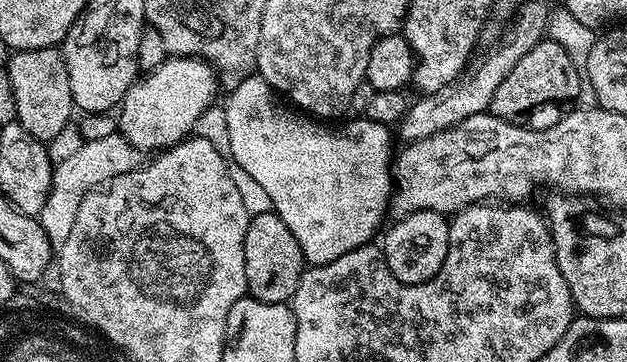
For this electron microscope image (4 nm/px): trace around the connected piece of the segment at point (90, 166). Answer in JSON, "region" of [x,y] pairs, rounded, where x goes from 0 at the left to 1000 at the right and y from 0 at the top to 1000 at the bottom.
{"region":[[[187,362],[169,367],[164,378],[150,378],[145,390],[132,387],[110,439],[86,456],[86,481],[80,508],[80,536],[70,572],[61,588],[61,610],[70,627],[70,649],[77,649],[81,680],[100,677],[115,638],[115,616],[121,605],[121,583],[145,522],[167,514],[179,494],[230,453],[228,414],[211,406],[204,384],[198,384]]]}

